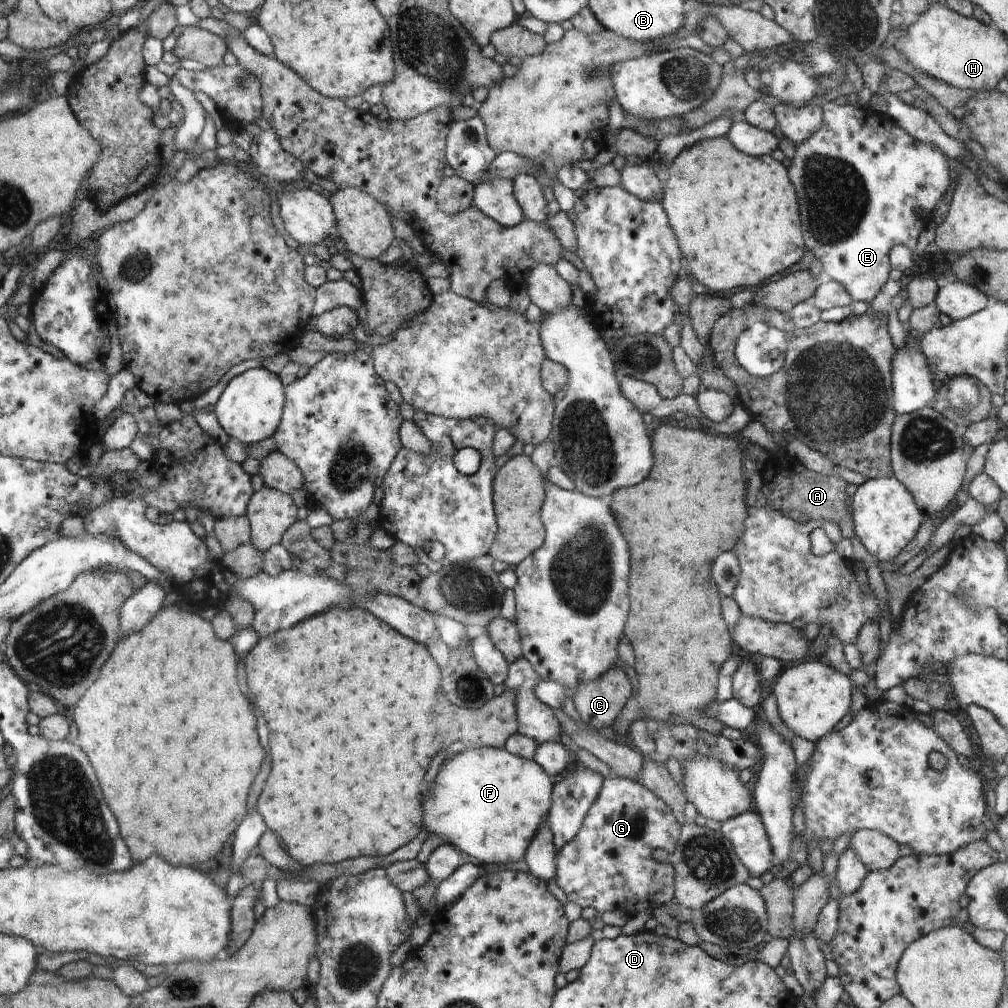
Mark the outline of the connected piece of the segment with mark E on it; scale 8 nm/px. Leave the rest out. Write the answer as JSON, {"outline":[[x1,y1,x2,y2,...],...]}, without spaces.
{"outline":[[830,98,829,102,821,108,823,111,822,127,814,132,805,142,797,145,796,153,791,160,787,172,794,188,798,202,798,213,801,223,801,230,806,250,810,250,816,256,816,261,822,262,822,273,825,279,834,280,844,290,850,294,853,301,864,301,869,305,874,297,880,292,880,289,889,280,891,266,888,254,894,246,904,244,908,250,914,250,918,244,918,236,926,227,926,224,932,218,934,208,938,201,942,199,947,188,950,186,949,158,944,155,937,147,926,145,909,136,902,128,899,128,887,113,866,112,862,107,856,105,838,106]]}

